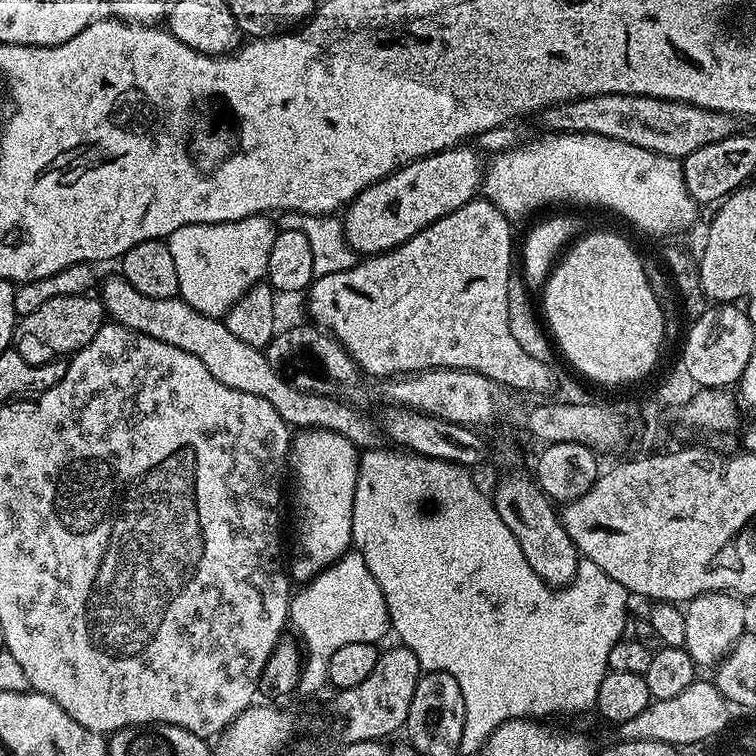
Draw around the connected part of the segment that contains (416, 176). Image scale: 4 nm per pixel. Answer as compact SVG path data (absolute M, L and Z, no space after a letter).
M457 146L412 160L359 192L343 213L345 240L365 257L389 252L414 238L428 224L469 204L481 191L486 167L472 146Z

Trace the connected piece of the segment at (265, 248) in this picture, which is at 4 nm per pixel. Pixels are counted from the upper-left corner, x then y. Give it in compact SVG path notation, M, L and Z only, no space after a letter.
M265 214L248 216L245 220L225 224L178 226L174 234L166 237L166 243L170 255L174 257L174 266L178 270L179 299L206 316L224 317L255 284L261 283L267 277L270 246L274 246L274 238L278 231L277 225L272 225L272 220L271 215Z

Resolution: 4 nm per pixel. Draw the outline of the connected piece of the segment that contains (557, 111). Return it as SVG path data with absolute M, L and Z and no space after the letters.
M606 94L605 96L584 96L581 100L574 100L566 104L555 104L543 108L538 113L538 120L548 134L557 132L590 132L602 134L606 138L614 138L622 142L630 142L634 146L642 146L642 150L657 152L663 156L683 158L694 154L694 150L702 150L702 146L710 146L710 142L722 142L722 138L737 135L737 117L725 112L715 112L699 108L693 104L684 104L680 100L663 100L649 96L631 96L630 94Z

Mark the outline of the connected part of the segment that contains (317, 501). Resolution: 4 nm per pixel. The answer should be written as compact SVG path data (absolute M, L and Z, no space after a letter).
M306 428L297 431L290 440L290 472L296 475L296 504L300 509L296 516L296 536L300 539L300 548L304 556L291 561L290 576L293 581L307 582L313 576L319 576L325 568L332 567L344 553L353 547L352 542L352 511L354 510L354 490L360 469L361 453L350 442L350 438L342 438L342 434Z

